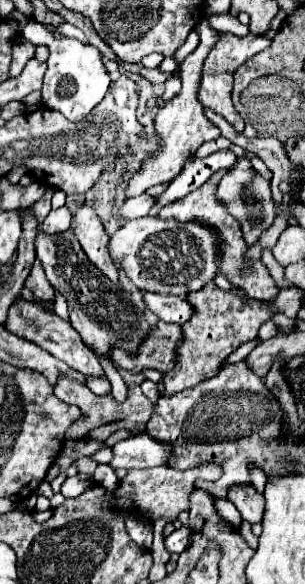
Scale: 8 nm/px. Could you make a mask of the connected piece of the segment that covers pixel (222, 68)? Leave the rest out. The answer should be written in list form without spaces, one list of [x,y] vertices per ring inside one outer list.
[[[226,33],[226,35],[212,47],[210,55],[208,55],[206,61],[204,61],[202,83],[200,83],[200,103],[202,103],[206,109],[210,109],[210,111],[222,115],[238,133],[244,131],[244,121],[242,121],[242,117],[240,117],[240,115],[234,111],[234,107],[232,107],[232,99],[230,99],[230,93],[232,93],[232,75],[234,75],[234,71],[236,71],[244,61],[250,59],[252,53],[262,51],[262,49],[266,49],[268,45],[270,45],[270,39],[258,37],[258,35],[252,35],[252,33],[246,35],[246,37],[236,37],[236,35],[232,35],[232,33]]]

